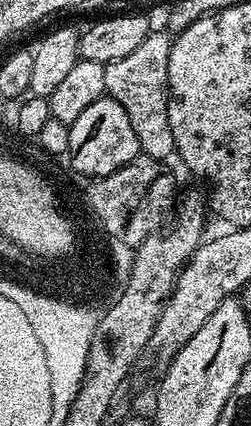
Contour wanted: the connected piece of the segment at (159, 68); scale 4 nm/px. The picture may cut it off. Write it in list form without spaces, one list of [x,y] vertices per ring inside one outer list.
[[[151,32],[130,55],[104,67],[107,97],[126,108],[126,116],[130,116],[130,125],[134,127],[134,136],[138,136],[141,151],[149,158],[161,160],[173,157],[176,148],[168,115],[168,65],[171,47],[172,38],[167,33]]]

